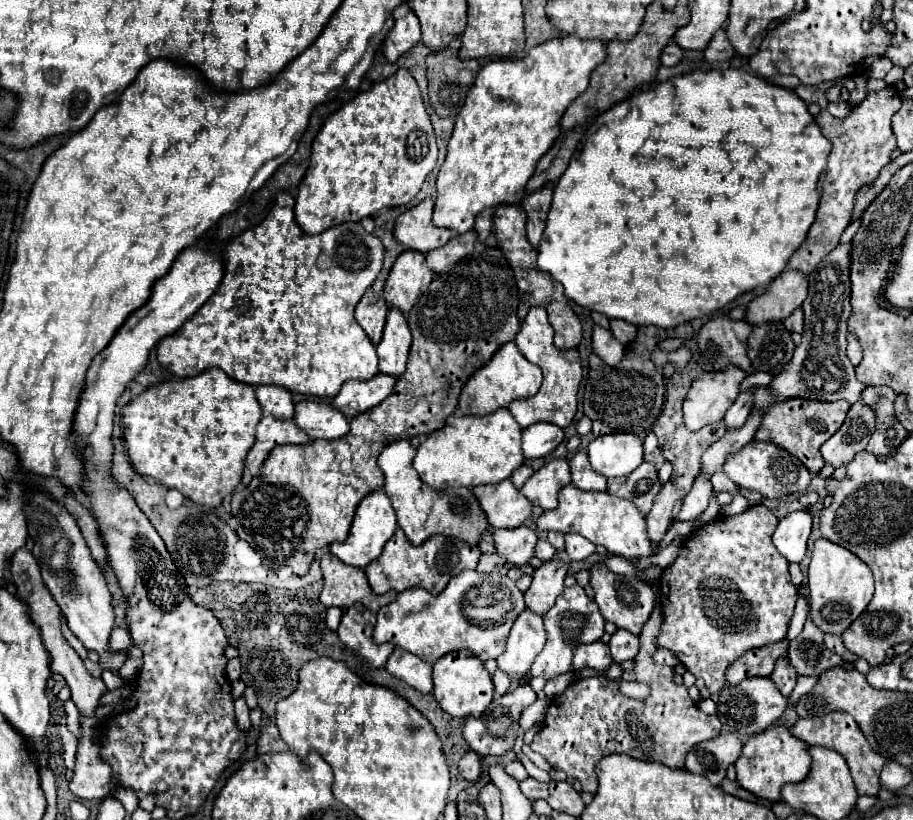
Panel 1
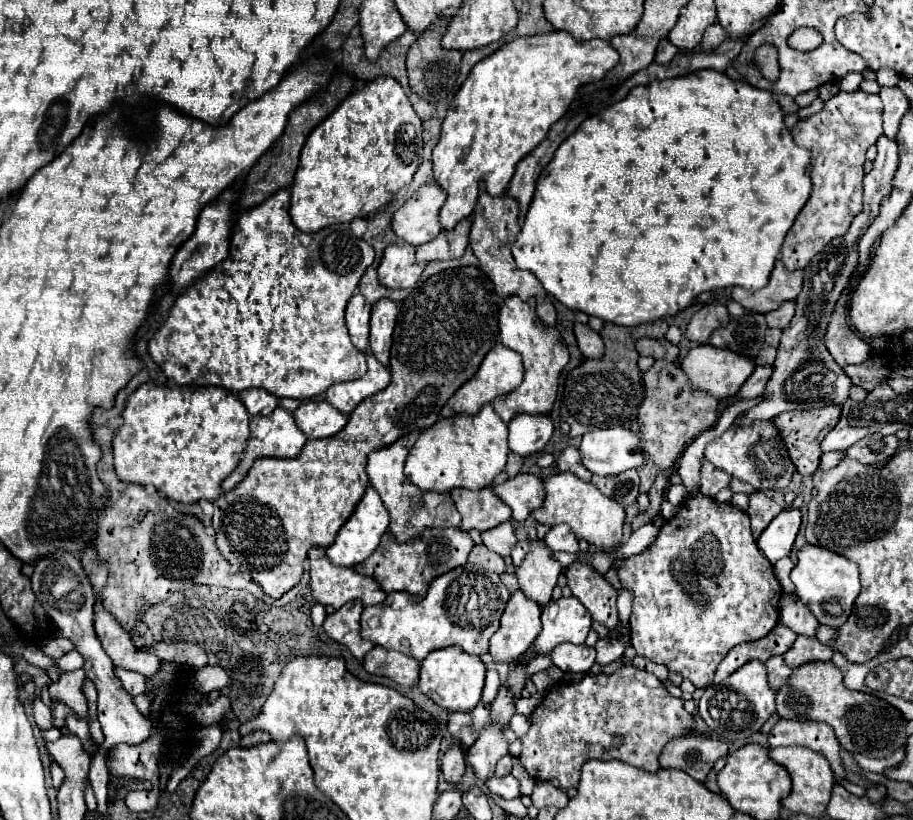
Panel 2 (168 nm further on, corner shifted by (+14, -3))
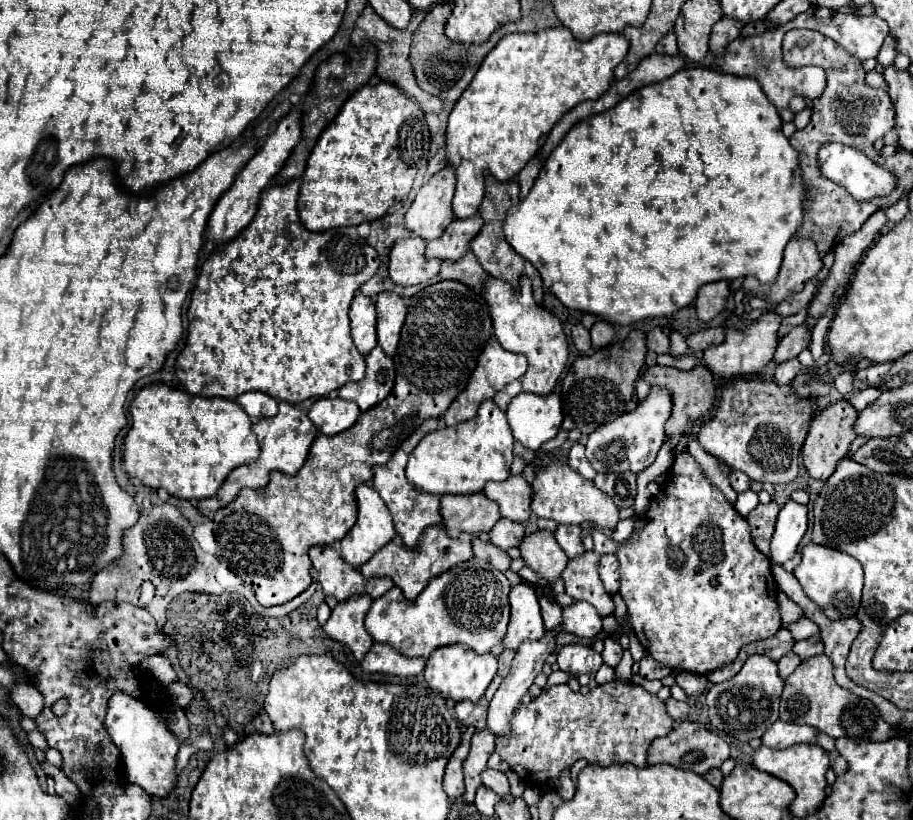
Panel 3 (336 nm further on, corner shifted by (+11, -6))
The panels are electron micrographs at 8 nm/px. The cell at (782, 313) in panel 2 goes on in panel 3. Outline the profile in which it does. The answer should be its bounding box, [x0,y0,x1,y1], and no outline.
[775,282,817,316]

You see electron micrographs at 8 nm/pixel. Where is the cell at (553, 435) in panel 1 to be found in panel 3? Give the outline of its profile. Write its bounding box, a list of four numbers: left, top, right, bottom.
[505,392,563,450]

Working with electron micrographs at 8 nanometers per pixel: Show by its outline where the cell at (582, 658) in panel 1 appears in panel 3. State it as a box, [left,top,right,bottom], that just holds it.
[557,644,603,676]

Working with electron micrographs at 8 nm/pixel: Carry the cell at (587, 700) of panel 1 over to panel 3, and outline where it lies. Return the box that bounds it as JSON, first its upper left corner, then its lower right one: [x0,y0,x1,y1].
[495,682,673,784]

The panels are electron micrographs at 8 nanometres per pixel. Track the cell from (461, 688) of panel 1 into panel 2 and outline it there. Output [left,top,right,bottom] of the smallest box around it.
[418,647,486,713]

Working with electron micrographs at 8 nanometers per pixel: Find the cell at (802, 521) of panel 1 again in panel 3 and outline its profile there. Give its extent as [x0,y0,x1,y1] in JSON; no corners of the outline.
[771,500,807,564]

